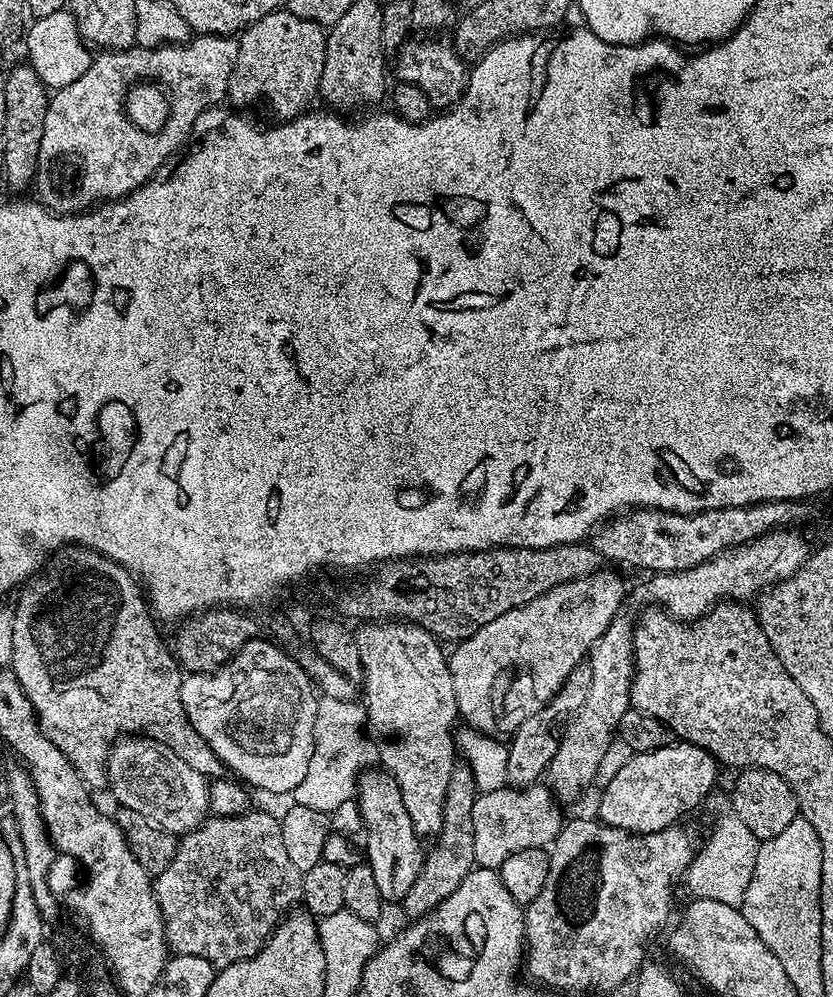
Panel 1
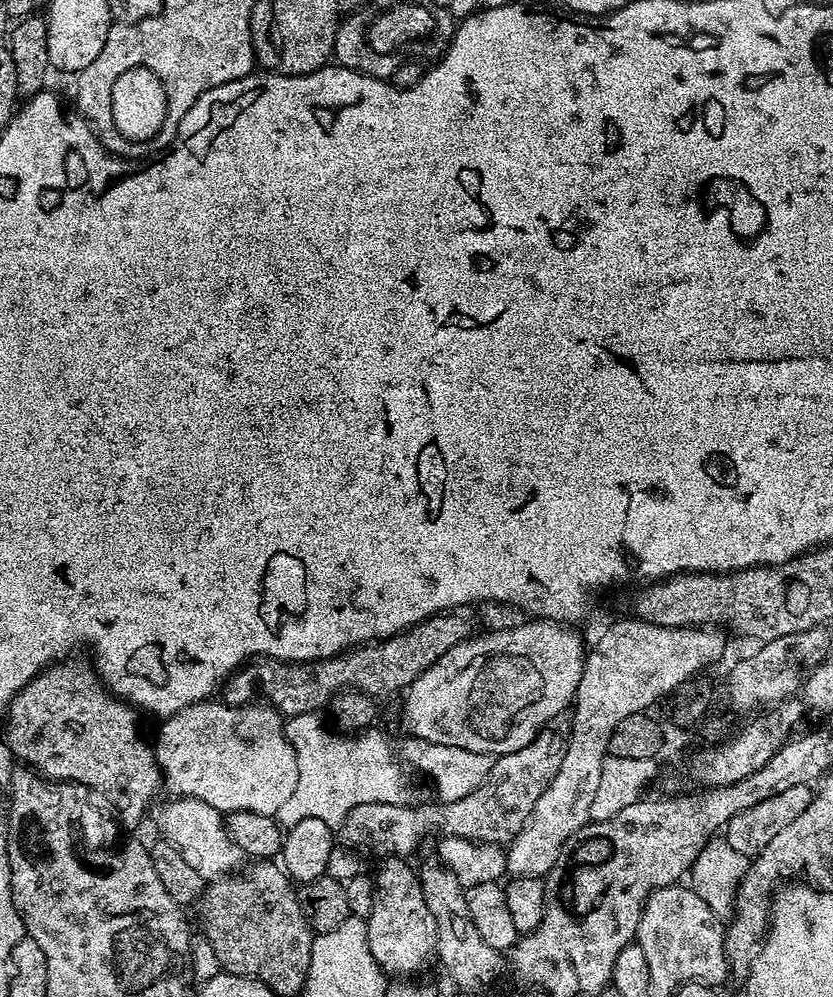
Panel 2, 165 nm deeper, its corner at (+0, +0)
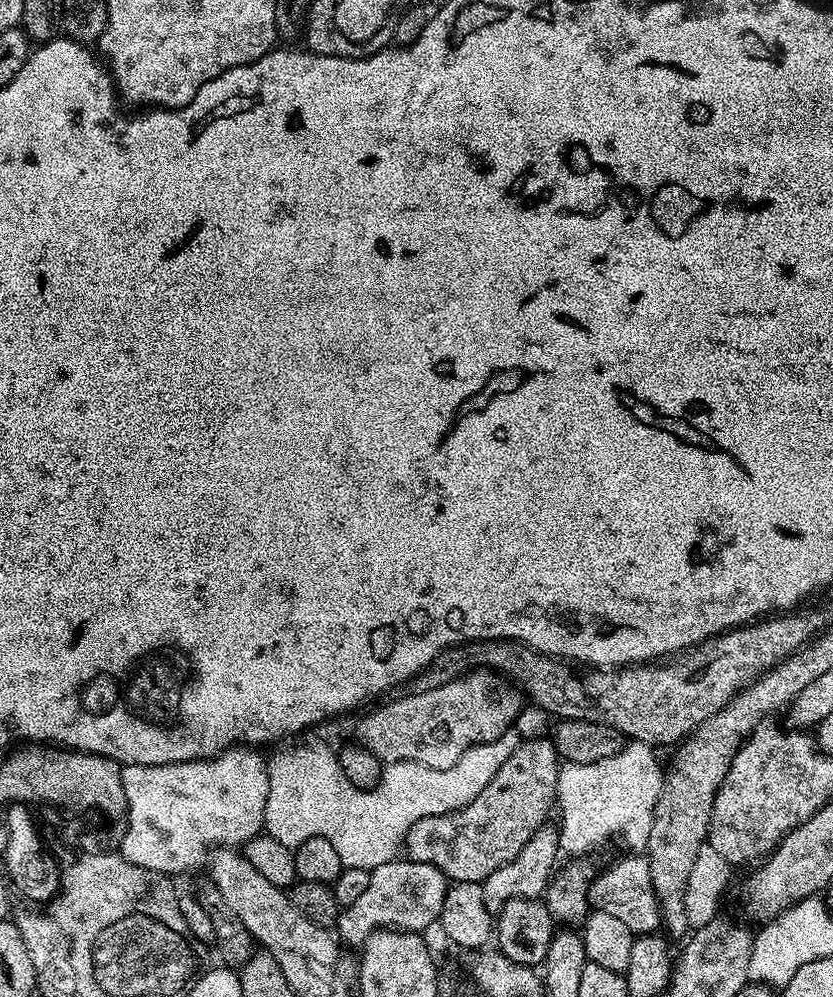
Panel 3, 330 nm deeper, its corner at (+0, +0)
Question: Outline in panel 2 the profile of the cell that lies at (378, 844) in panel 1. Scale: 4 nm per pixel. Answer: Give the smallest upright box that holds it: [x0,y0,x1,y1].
[366,858,436,978]

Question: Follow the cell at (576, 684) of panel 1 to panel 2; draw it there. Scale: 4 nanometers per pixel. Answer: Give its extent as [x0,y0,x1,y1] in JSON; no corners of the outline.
[338,711,572,858]

